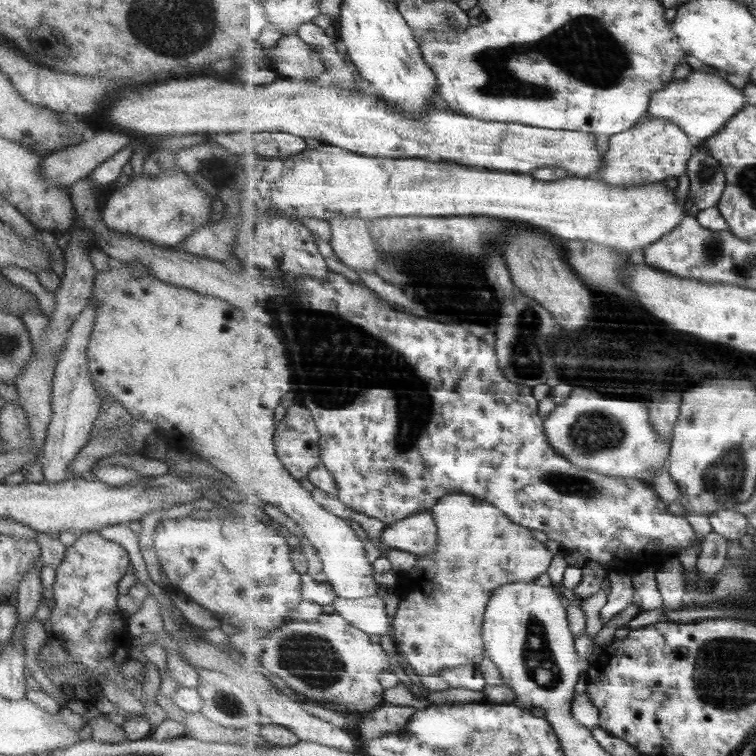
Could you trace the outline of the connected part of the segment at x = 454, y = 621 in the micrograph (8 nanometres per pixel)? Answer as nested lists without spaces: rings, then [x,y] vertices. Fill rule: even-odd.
[[[458,492],[456,494],[448,494],[444,498],[440,498],[440,502],[432,508],[432,514],[438,523],[439,539],[438,548],[432,554],[432,558],[420,558],[418,564],[411,571],[402,571],[398,574],[398,583],[400,590],[402,590],[402,599],[400,600],[399,607],[393,621],[394,633],[397,637],[397,642],[407,659],[407,662],[413,667],[418,675],[432,675],[438,676],[445,670],[453,668],[462,668],[463,666],[479,665],[484,662],[486,658],[486,644],[484,644],[484,618],[486,618],[486,608],[490,606],[493,594],[501,586],[512,584],[514,582],[531,582],[540,578],[542,574],[546,574],[554,562],[554,552],[546,546],[545,542],[540,542],[532,529],[527,526],[515,523],[501,508],[494,506],[493,503],[480,499],[477,496],[464,494]]]

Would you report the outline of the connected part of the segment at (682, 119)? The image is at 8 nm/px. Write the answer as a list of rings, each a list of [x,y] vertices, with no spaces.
[[[694,70],[689,78],[676,80],[664,90],[654,93],[649,118],[665,118],[677,122],[696,146],[702,146],[710,137],[717,136],[728,126],[733,116],[748,106],[744,89],[738,89],[724,77]]]

